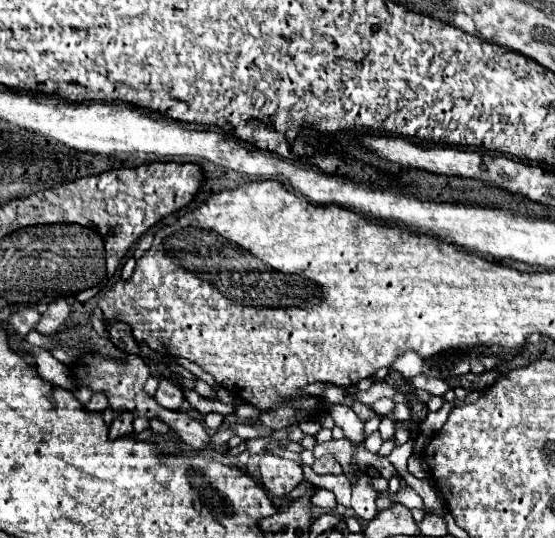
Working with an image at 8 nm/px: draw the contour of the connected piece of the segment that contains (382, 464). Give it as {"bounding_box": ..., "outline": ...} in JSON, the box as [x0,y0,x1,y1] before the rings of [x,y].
{"bounding_box":[313,439,397,485],"outline":[[[331,439],[327,443],[317,443],[313,449],[315,457],[321,455],[335,455],[335,459],[343,465],[343,473],[351,481],[351,485],[357,485],[359,473],[367,473],[369,467],[375,467],[385,479],[393,477],[397,471],[389,463],[387,457],[381,457],[377,453],[369,453],[363,443],[353,445],[351,439]]]}

